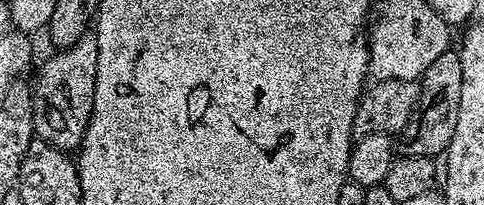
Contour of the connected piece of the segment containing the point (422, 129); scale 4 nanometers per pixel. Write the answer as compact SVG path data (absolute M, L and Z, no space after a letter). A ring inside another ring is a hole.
M458 52L437 55L419 81L419 106L408 123L401 149L406 156L421 155L432 159L446 154L457 127L457 110L461 107L461 59ZM407 137L407 138L406 138Z

